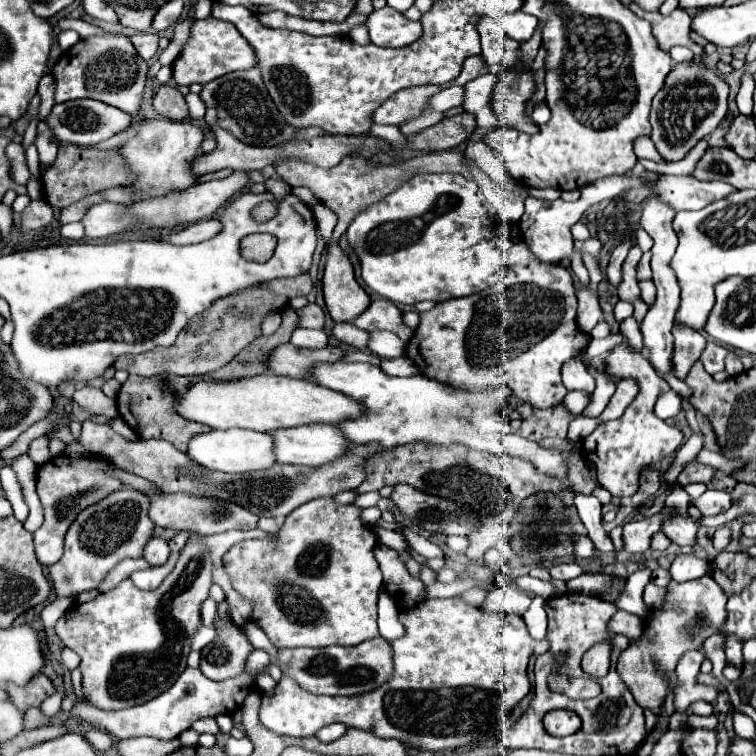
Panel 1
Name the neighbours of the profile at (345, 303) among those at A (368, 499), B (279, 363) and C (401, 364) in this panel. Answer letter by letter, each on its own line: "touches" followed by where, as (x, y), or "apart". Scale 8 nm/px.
A: apart
B: apart
C: apart

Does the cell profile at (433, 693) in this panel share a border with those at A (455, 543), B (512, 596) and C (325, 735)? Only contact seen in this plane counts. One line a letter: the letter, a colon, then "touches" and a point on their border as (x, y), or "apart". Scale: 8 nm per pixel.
A: apart
B: touches (497, 612)
C: touches (329, 724)

